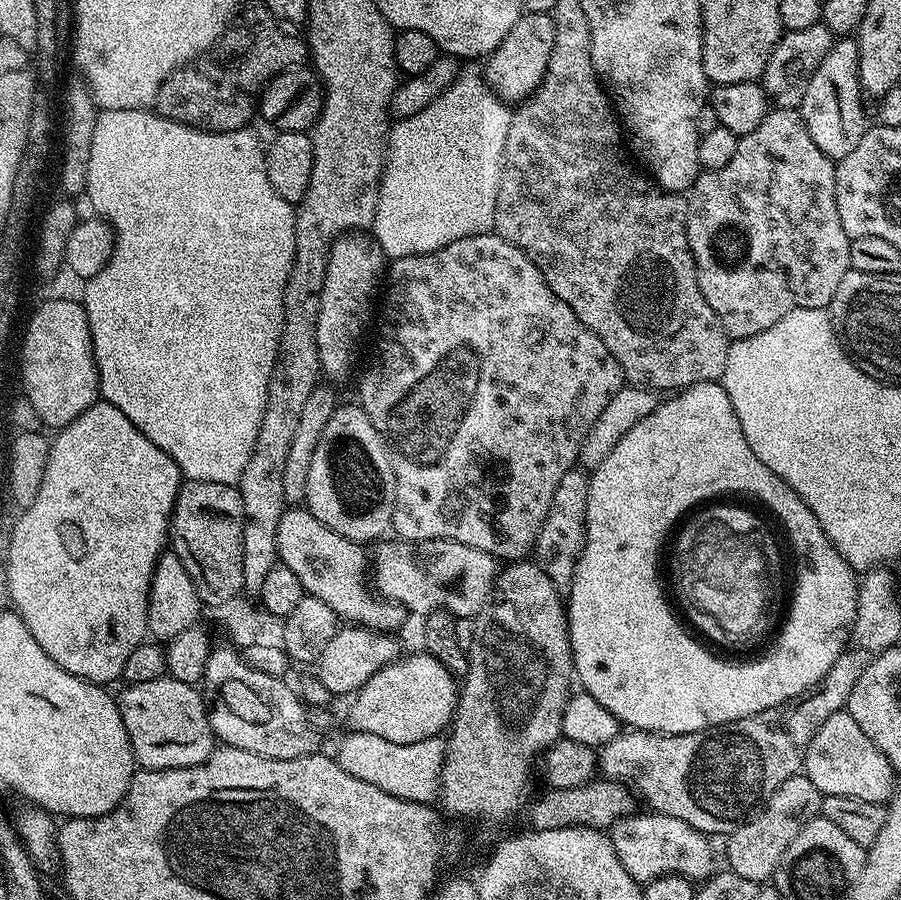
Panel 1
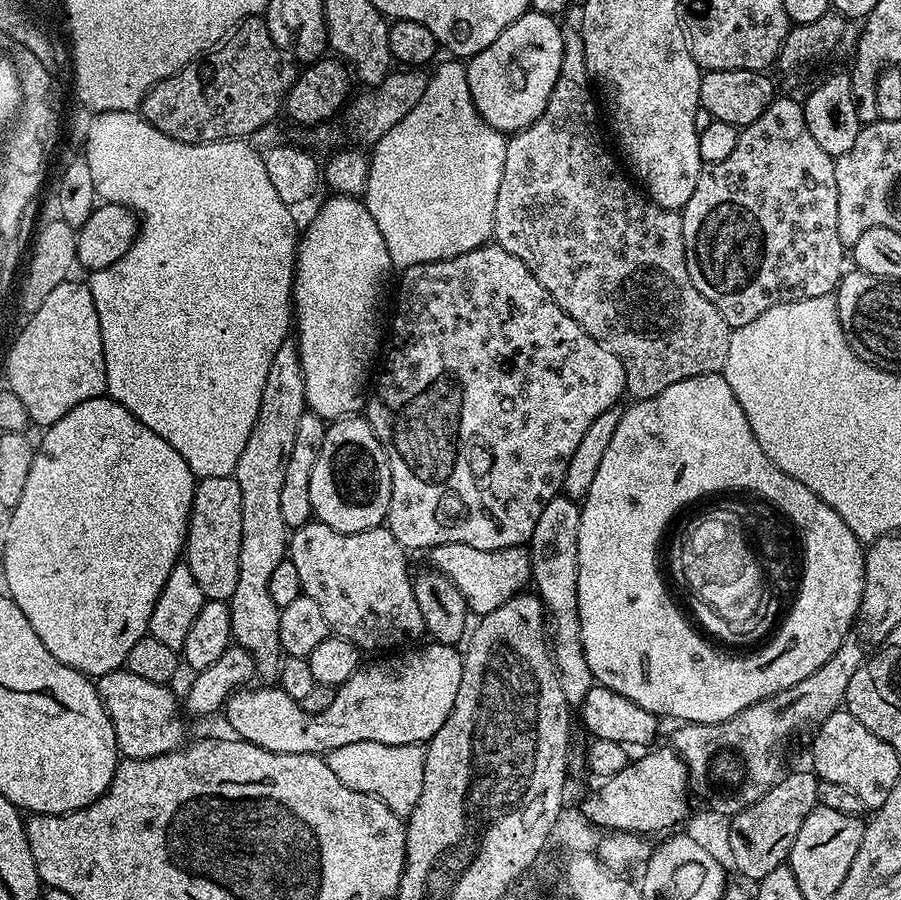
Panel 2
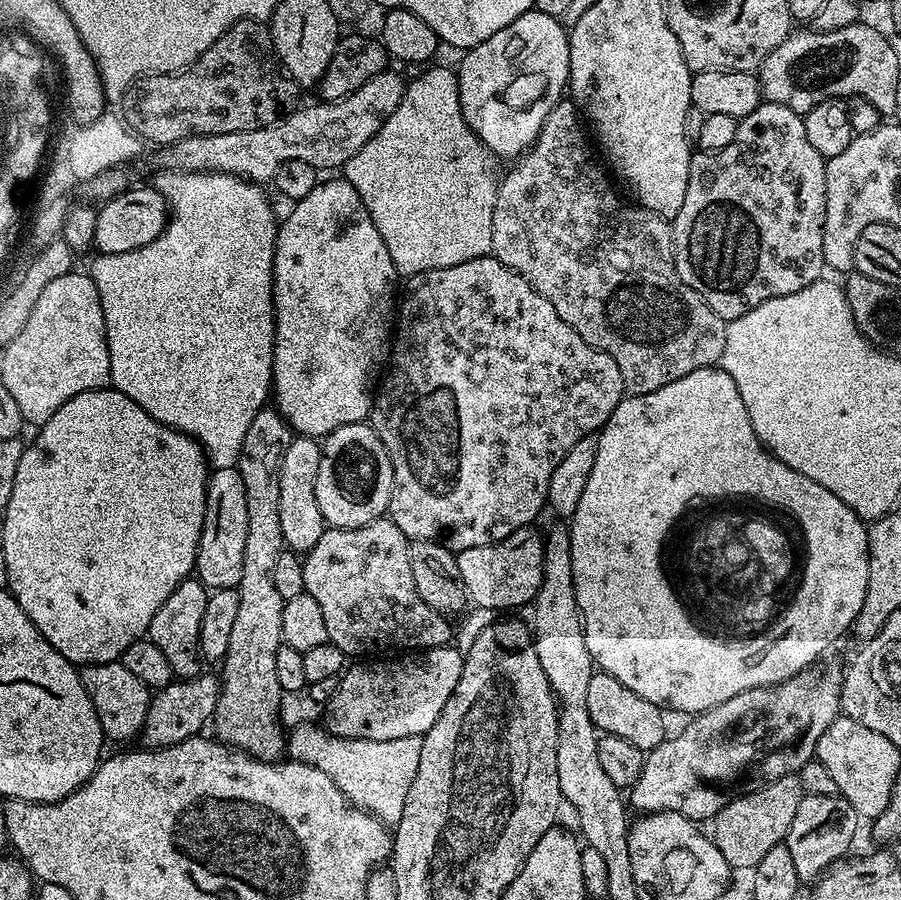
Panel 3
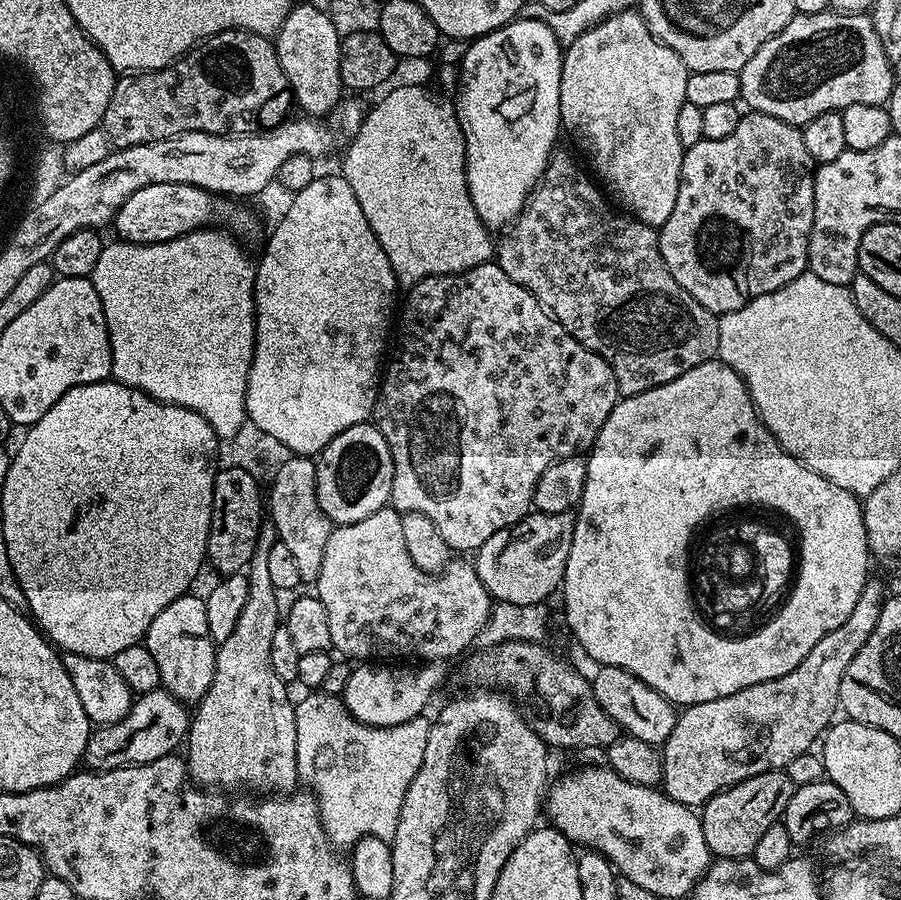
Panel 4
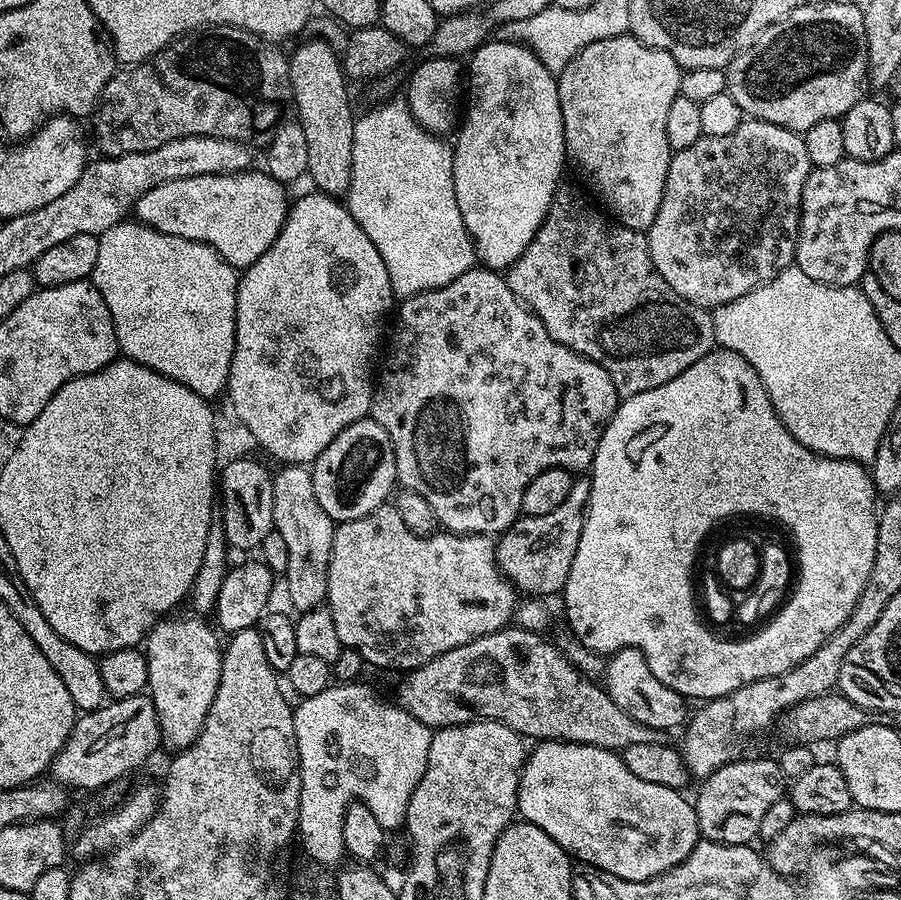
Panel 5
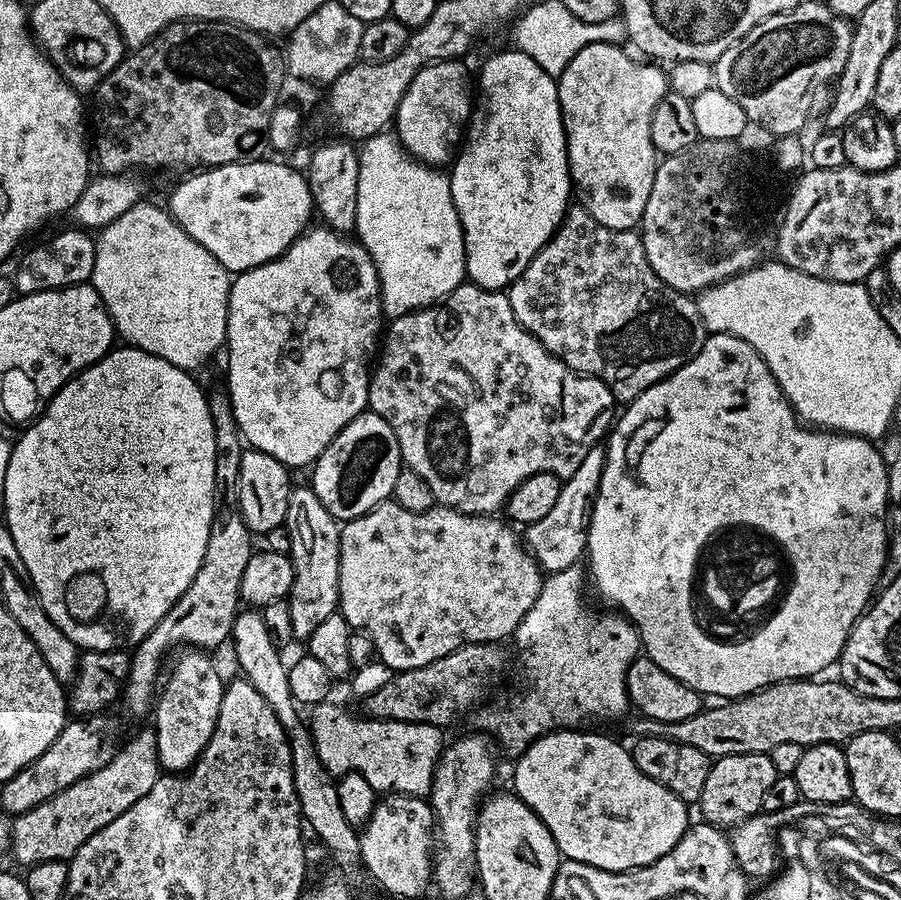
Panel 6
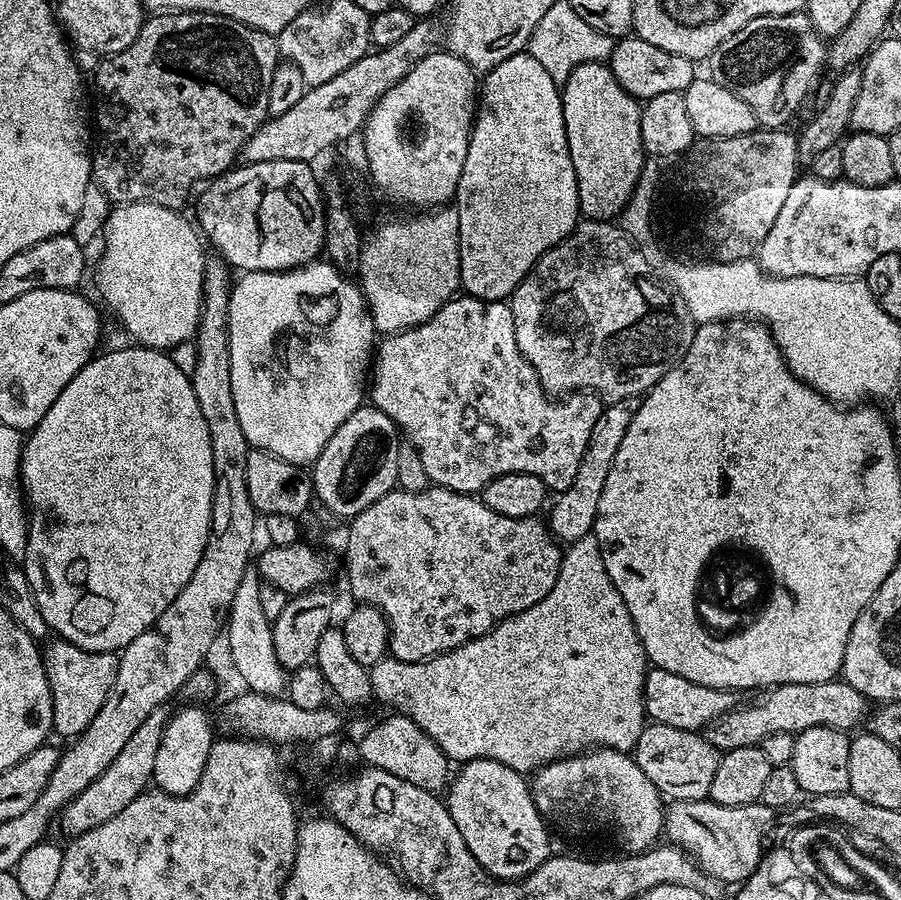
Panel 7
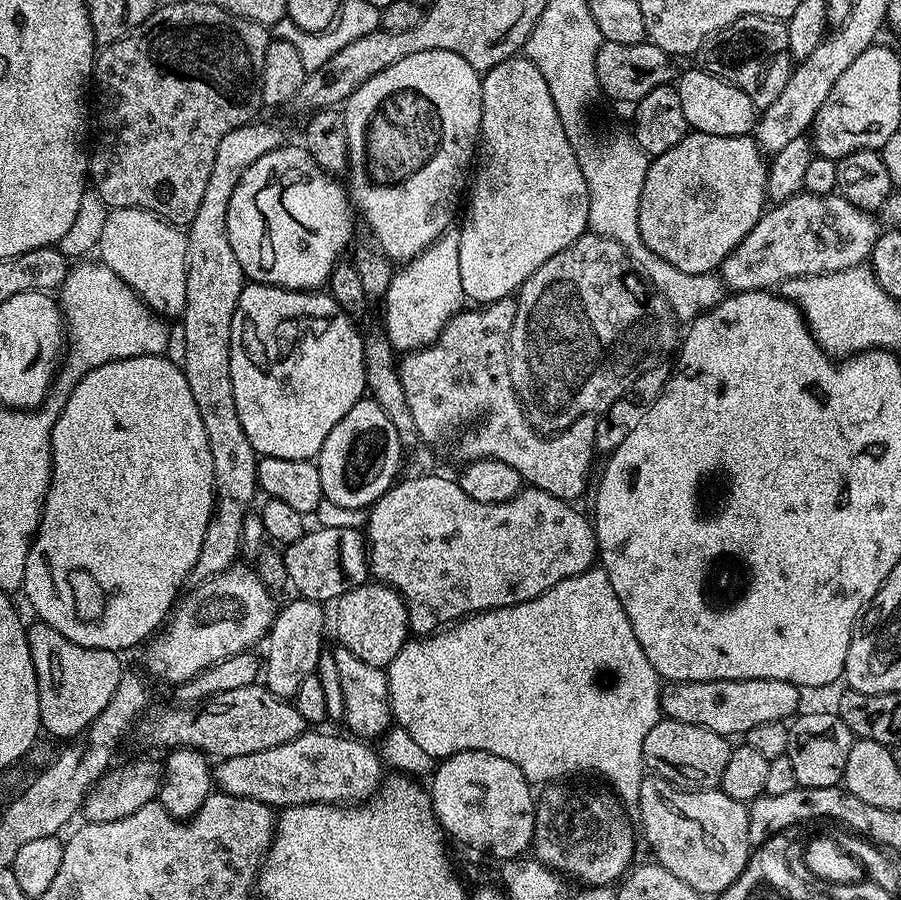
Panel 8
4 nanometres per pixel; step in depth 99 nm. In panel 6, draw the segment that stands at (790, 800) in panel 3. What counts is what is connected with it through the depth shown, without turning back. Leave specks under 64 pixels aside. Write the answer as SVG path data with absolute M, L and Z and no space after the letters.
M767 752L754 754L730 754L717 756L711 761L706 774L706 786L702 786L702 794L698 807L703 823L714 824L721 830L731 830L736 825L746 822L746 818L756 815L762 809L762 798L770 786L774 786L778 773L774 770L774 762Z

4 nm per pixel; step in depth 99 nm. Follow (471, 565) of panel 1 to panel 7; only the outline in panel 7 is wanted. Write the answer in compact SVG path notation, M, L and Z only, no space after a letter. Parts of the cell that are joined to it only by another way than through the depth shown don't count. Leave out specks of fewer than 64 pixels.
M608 406L598 418L594 430L590 434L590 442L586 454L582 454L582 462L578 466L578 474L574 474L574 482L566 491L555 497L556 505L552 513L546 516L548 529L557 541L565 545L573 544L596 527L596 515L599 514L598 502L602 502L602 490L606 487L606 478L610 474L610 464L614 454L618 454L618 446L622 446L622 438L626 434L626 426L630 426L633 409L628 406Z

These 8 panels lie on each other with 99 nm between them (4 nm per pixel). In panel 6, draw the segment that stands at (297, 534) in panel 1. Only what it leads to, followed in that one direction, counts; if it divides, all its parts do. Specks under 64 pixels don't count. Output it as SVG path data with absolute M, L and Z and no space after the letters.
M389 498L383 504L371 508L366 514L353 520L343 521L340 530L340 565L338 566L340 606L338 611L346 618L350 627L357 633L368 636L370 642L374 642L374 650L380 663L391 668L393 673L428 666L467 644L504 642L507 636L509 639L515 633L516 627L520 625L522 618L530 610L530 606L534 606L544 585L545 573L542 571L540 563L531 556L527 547L522 543L517 529L503 519L500 521L500 518L496 514L471 516L465 512L443 506L433 506L425 512L411 512L398 506L395 500Z

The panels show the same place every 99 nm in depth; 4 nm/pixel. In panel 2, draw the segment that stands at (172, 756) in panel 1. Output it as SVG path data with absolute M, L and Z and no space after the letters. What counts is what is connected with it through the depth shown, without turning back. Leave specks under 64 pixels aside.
M122 667L102 674L95 686L114 726L114 738L121 757L129 760L154 758L185 743L184 724L176 717L181 715L182 708L169 685L146 682L146 678L138 678L138 674L130 674L127 667Z

